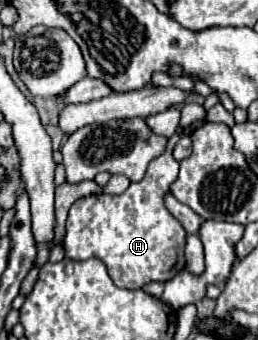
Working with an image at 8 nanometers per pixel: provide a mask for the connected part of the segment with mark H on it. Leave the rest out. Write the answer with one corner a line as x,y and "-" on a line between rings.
176,131
176,133
170,137
168,147
166,147
166,153
162,153
158,159
152,159
152,161
148,163
144,181
130,183
130,187
128,187
122,195
106,195
106,193
102,193
102,195
88,195
88,197
80,197
80,199
70,207
68,219
66,219
66,235
64,235
64,253
66,253
68,259
72,259
72,261
84,261
84,259
90,259
90,257
100,259
100,261
108,267
108,273
110,273
112,281
114,281
118,287
122,287
122,289
142,289
142,287
144,287
146,283
150,283
150,281
162,281
162,283
166,283
166,281
170,281
178,271
182,271
182,269
186,267
186,257
184,257
186,231
184,231
184,227
178,223
178,219
176,219
176,217
166,209
166,205
164,205
164,195
170,193
170,185
172,185
172,183
176,181
176,177
178,177
178,161
172,157
172,149
174,149
174,145
176,145
178,139
180,139
180,131

